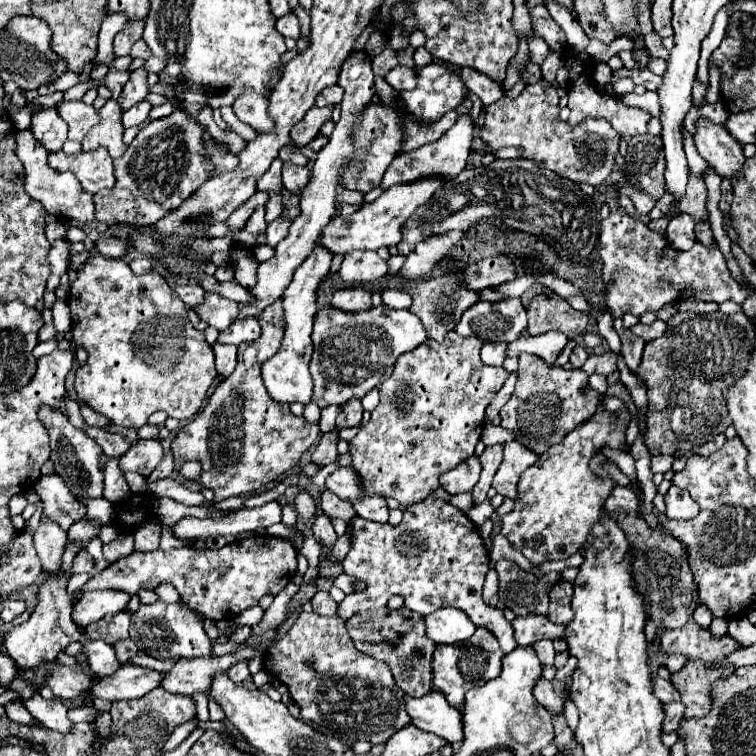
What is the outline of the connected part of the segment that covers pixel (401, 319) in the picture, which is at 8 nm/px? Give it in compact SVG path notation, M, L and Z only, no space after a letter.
M385 304L363 312L343 312L339 308L321 308L313 326L313 356L311 378L315 384L313 398L319 408L345 404L351 398L363 398L377 388L391 372L395 360L415 350L427 340L427 332L415 314L409 310L393 310Z

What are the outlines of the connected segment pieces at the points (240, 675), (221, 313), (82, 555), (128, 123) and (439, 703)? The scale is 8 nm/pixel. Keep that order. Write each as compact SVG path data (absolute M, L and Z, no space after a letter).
M239 662L239 664L235 664L235 666L231 666L229 668L229 678L233 680L233 682L243 682L243 680L247 680L249 678L249 670L247 670L247 662Z
M205 292L203 304L191 308L201 320L205 320L209 326L215 326L217 330L225 330L231 326L237 314L237 304L229 302L227 298L219 296L217 292Z
M81 550L77 556L75 556L75 560L73 560L73 564L71 564L71 570L77 574L77 572L89 572L93 568L93 556L87 552L87 550Z
M141 102L141 104L137 104L137 106L129 108L129 110L125 110L123 116L121 116L121 122L123 122L125 128L139 126L139 124L143 124L143 122L147 120L149 112L151 112L151 104L149 104L149 102Z
M431 690L421 698L405 696L405 710L411 716L411 724L417 726L419 730L437 734L447 742L463 740L459 708L451 706L437 690Z

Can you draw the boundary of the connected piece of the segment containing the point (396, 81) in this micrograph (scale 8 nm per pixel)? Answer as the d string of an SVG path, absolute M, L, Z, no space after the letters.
M395 66L391 72L387 72L385 82L401 92L401 90L411 90L415 86L415 68L405 68L405 66Z

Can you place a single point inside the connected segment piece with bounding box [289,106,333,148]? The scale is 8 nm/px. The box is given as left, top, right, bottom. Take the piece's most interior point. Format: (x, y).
(303, 132)

